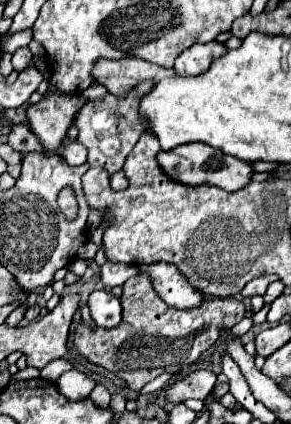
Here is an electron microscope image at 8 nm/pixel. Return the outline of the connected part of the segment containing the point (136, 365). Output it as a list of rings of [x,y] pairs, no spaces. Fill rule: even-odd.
[[[133,276],[123,284],[123,294],[121,294],[121,306],[123,306],[123,320],[115,328],[91,328],[87,324],[79,324],[73,332],[73,346],[75,350],[87,358],[89,362],[103,366],[111,374],[115,374],[119,380],[127,384],[129,390],[141,390],[147,382],[151,382],[155,376],[163,372],[179,372],[187,364],[193,364],[203,350],[207,350],[225,328],[231,328],[239,320],[245,318],[245,306],[241,300],[235,298],[205,298],[201,306],[193,310],[177,310],[169,304],[165,304],[155,292],[153,286],[149,284],[147,276]]]

